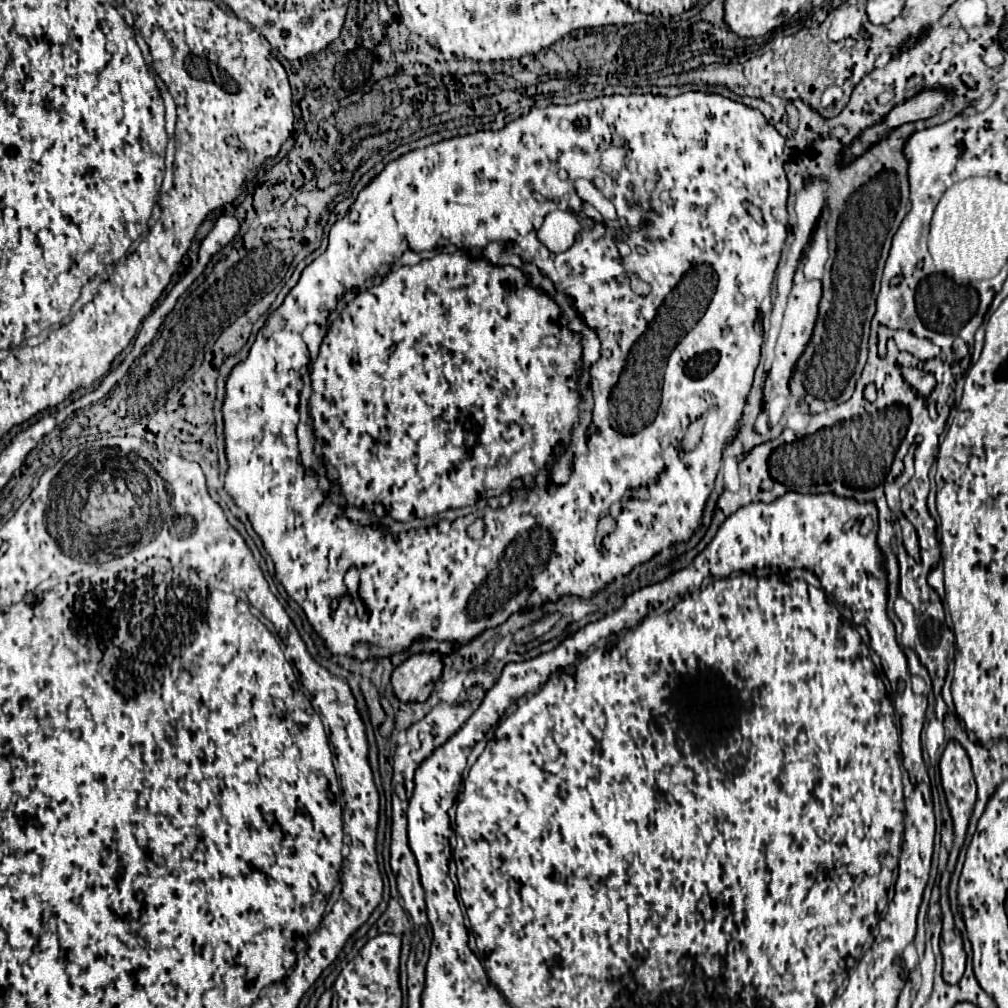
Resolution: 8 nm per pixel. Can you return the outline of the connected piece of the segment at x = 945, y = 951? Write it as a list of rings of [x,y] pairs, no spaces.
[[[959,931],[955,940],[941,942],[941,954],[943,954],[943,980],[947,984],[957,984],[961,980],[961,974],[965,972],[965,950]]]

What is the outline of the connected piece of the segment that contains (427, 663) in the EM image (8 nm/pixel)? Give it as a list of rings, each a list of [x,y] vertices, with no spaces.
[[[421,652],[399,664],[391,676],[391,686],[399,700],[427,700],[435,680],[441,676],[443,660],[439,652]]]

